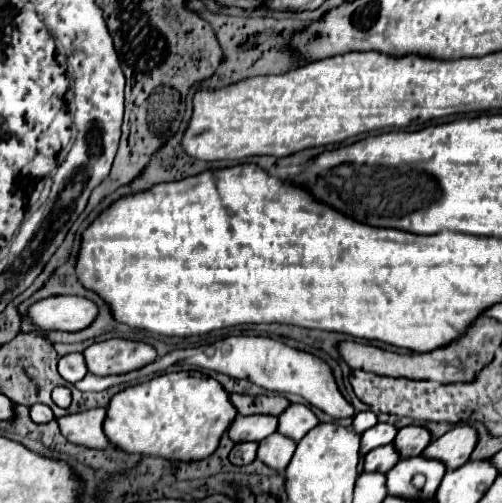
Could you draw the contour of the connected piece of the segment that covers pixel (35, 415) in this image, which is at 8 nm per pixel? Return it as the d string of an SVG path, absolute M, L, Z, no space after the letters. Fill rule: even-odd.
M33 404L29 408L29 416L31 416L31 420L35 424L45 424L45 422L51 422L55 418L53 412L51 412L51 408L45 406L45 404Z

